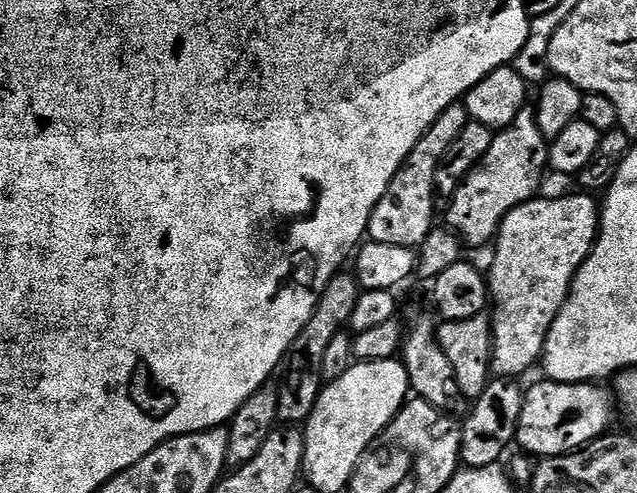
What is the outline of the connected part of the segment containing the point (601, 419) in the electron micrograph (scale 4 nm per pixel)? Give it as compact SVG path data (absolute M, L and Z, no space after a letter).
M540 380L525 389L523 411L519 415L516 444L522 445L526 449L522 449L526 454L532 455L534 458L537 456L537 459L560 457L562 453L584 449L589 442L596 441L598 437L603 437L610 432L609 420L613 417L613 409L615 413L615 401L608 388L606 388L607 390L600 389L600 384L597 383Z

